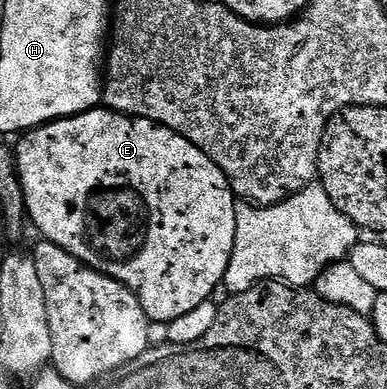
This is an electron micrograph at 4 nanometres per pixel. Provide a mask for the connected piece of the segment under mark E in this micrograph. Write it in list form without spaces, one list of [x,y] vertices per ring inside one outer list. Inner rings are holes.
[[[109,109],[82,111],[78,115],[68,116],[67,119],[44,123],[41,127],[25,132],[18,141],[18,176],[24,185],[26,214],[32,227],[42,234],[39,236],[45,242],[60,245],[60,249],[72,253],[72,257],[76,257],[84,265],[123,283],[138,298],[146,318],[151,323],[170,324],[174,319],[184,316],[202,302],[209,300],[213,296],[213,291],[223,286],[236,241],[236,196],[225,173],[204,152],[196,149],[192,141],[180,137],[180,133],[158,123],[147,119],[133,119],[130,115],[121,115]]]

